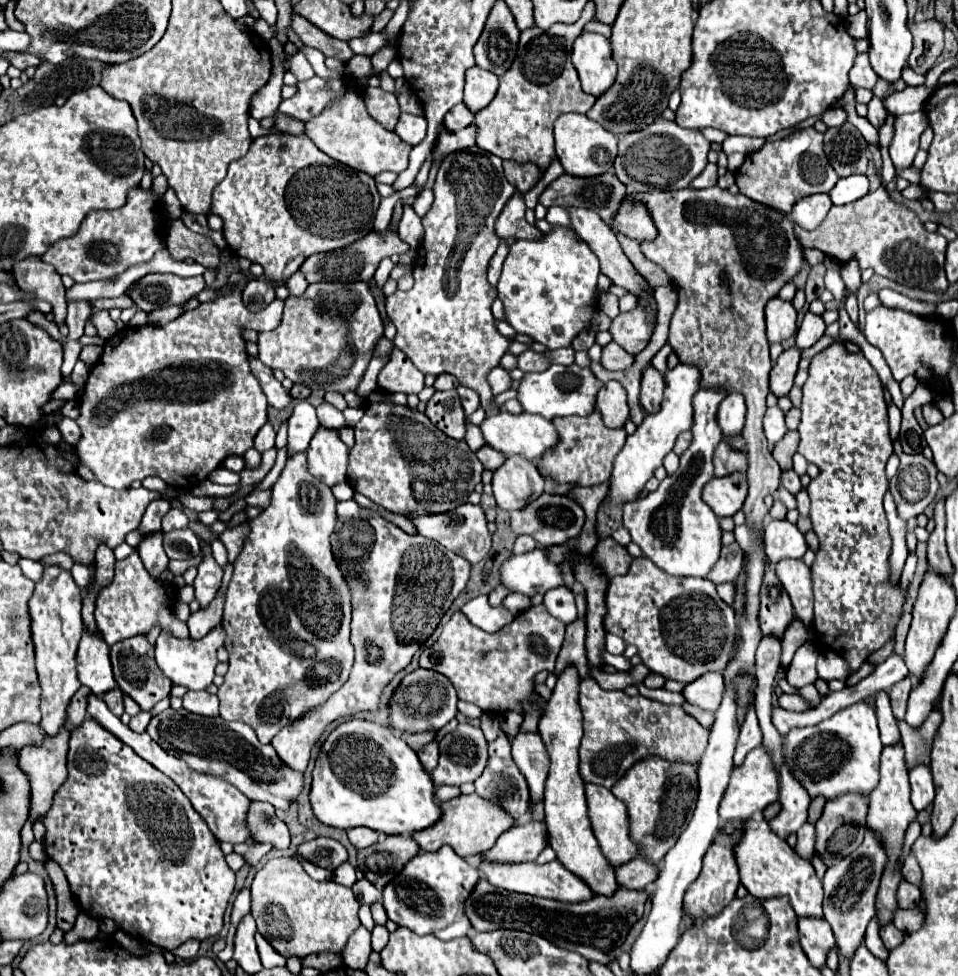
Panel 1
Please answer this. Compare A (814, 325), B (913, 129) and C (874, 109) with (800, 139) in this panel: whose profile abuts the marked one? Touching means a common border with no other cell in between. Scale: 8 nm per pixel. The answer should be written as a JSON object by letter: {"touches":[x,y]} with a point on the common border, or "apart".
{"A":"apart","B":"apart","C":"apart"}

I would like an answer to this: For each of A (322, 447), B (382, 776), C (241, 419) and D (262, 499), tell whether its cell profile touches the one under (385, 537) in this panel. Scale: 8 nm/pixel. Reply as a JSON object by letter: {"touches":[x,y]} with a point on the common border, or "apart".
{"A":"apart","B":{"touches":[348,718]},"C":"apart","D":"apart"}

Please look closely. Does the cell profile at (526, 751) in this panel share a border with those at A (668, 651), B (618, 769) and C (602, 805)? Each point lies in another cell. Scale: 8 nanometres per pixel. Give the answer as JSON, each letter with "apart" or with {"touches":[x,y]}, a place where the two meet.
{"A":"apart","B":"apart","C":"apart"}

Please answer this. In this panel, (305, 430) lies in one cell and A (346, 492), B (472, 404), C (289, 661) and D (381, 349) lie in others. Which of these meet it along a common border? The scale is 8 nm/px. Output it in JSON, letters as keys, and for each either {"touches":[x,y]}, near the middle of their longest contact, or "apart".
{"A":"apart","B":"apart","C":{"touches":[297,452]},"D":"apart"}

